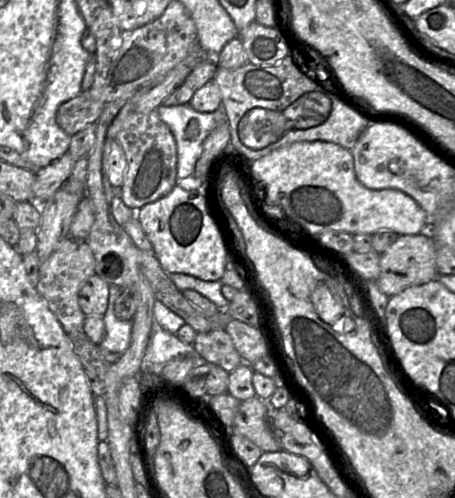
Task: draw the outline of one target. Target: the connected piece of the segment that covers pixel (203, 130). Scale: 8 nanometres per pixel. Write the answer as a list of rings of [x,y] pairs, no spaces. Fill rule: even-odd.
[[[189,103],[160,105],[156,111],[176,141],[177,180],[187,178],[194,173],[203,142],[219,124],[227,122],[227,115],[222,107],[214,112],[198,112]]]

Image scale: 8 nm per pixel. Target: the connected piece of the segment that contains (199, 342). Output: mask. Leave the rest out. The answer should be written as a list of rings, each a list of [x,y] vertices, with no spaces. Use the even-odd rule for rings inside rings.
[[[225,330],[198,333],[193,343],[202,360],[232,372],[243,363],[231,337]]]

